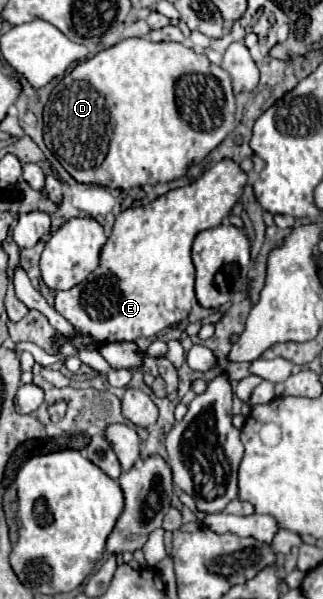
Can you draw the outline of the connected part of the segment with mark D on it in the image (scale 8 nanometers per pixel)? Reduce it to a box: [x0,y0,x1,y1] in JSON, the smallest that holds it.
[44,38,234,190]

